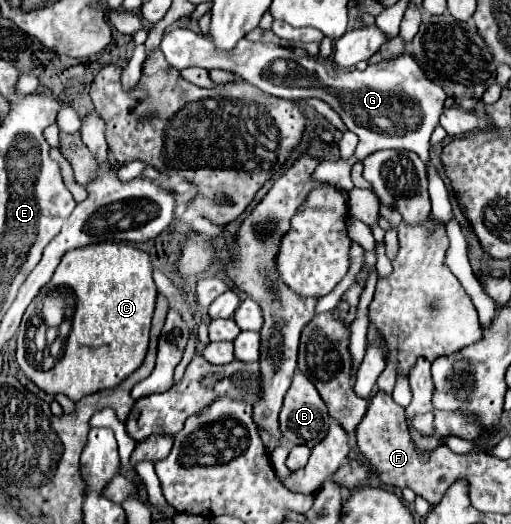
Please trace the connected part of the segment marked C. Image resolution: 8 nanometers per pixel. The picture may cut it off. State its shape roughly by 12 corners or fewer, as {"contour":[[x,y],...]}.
{"contour":[[67,251],[42,289],[75,313],[51,371],[16,361],[47,395],[113,389],[147,355],[157,287],[149,255]]}

